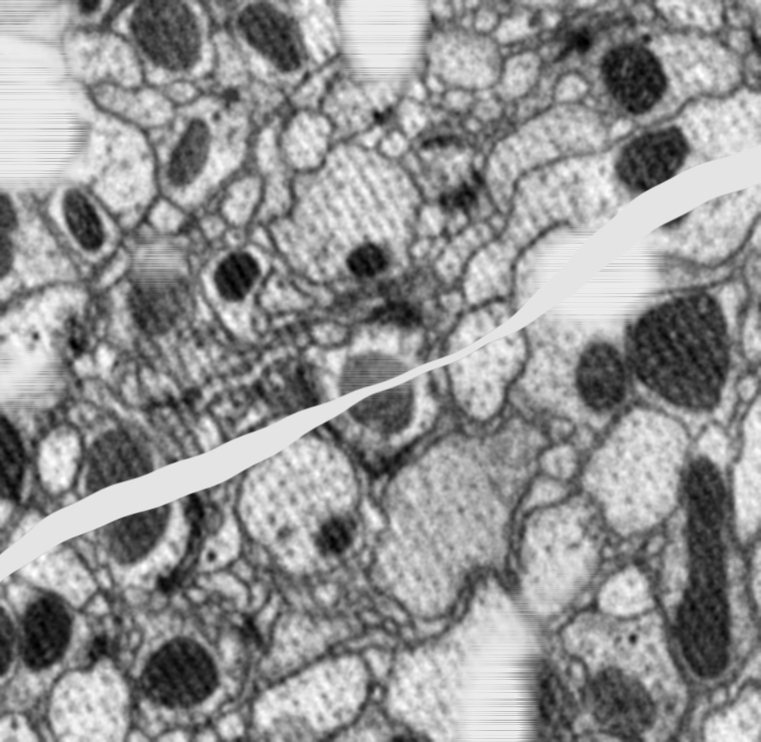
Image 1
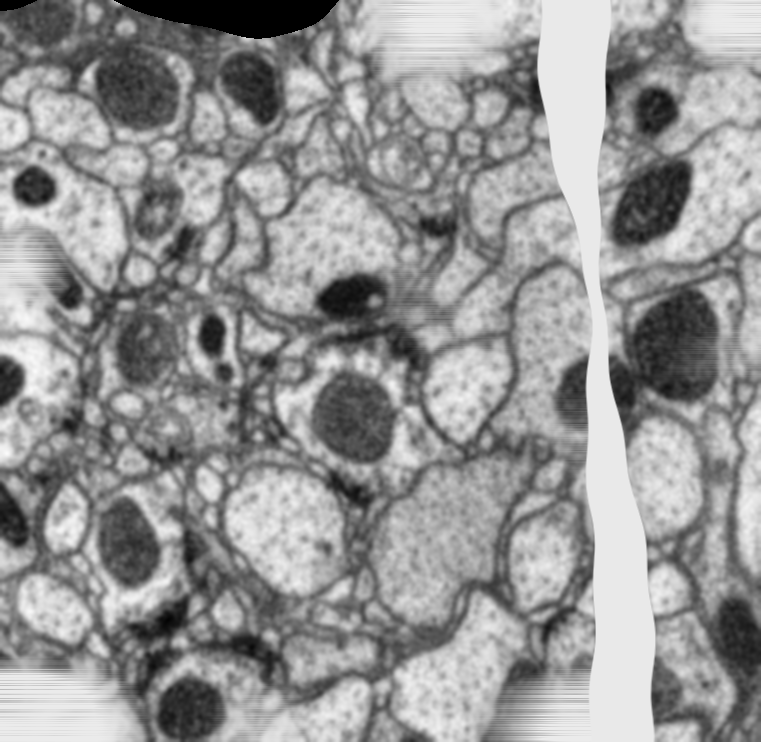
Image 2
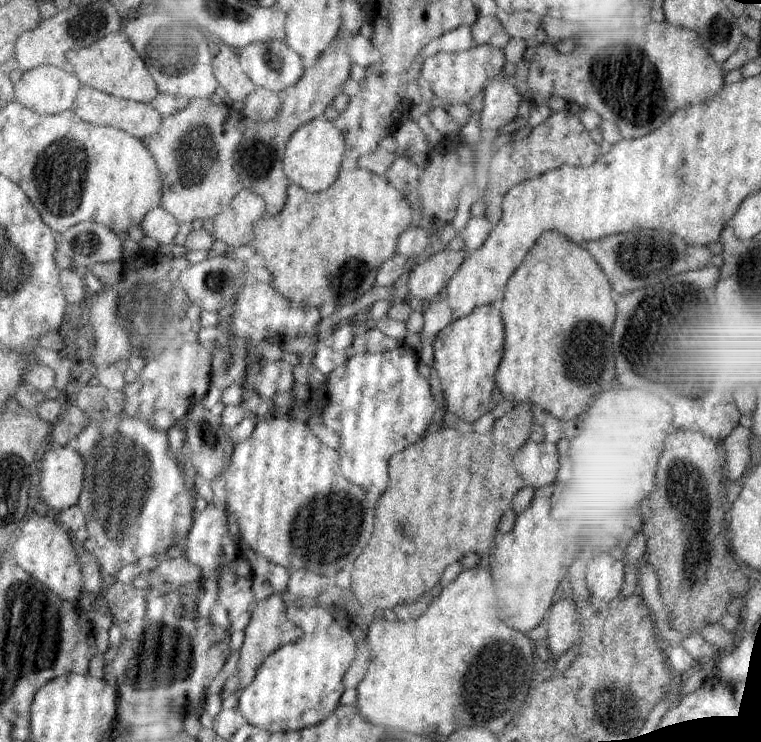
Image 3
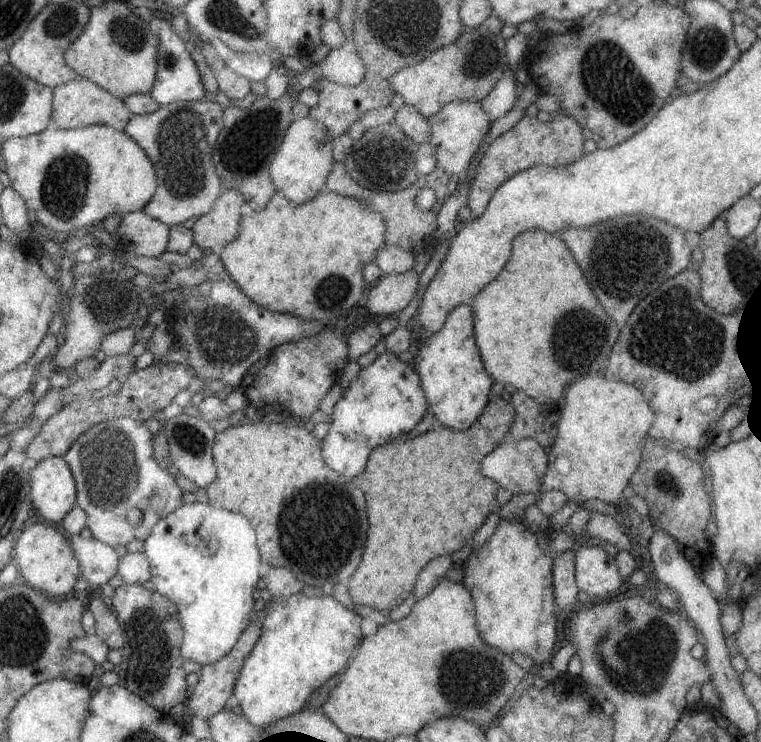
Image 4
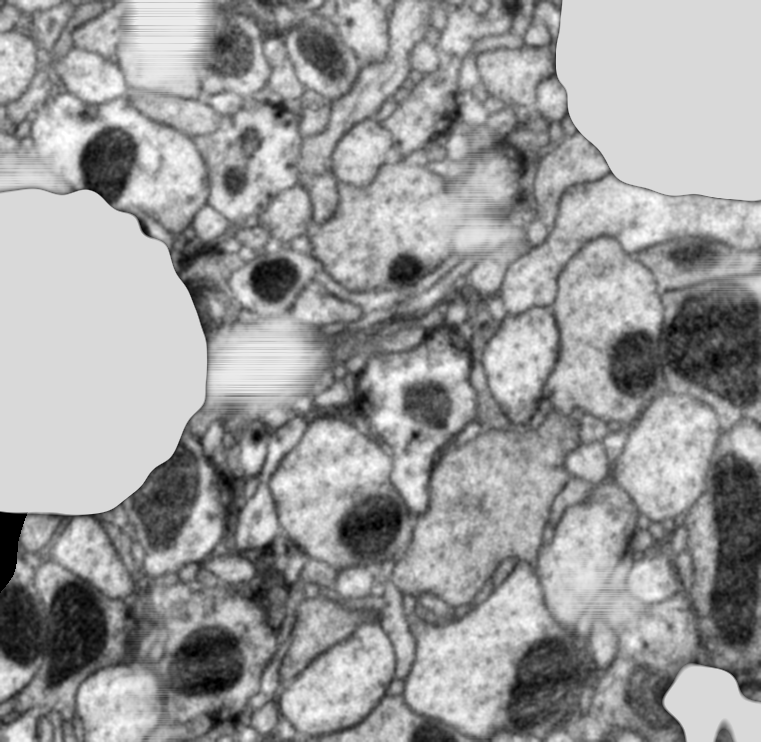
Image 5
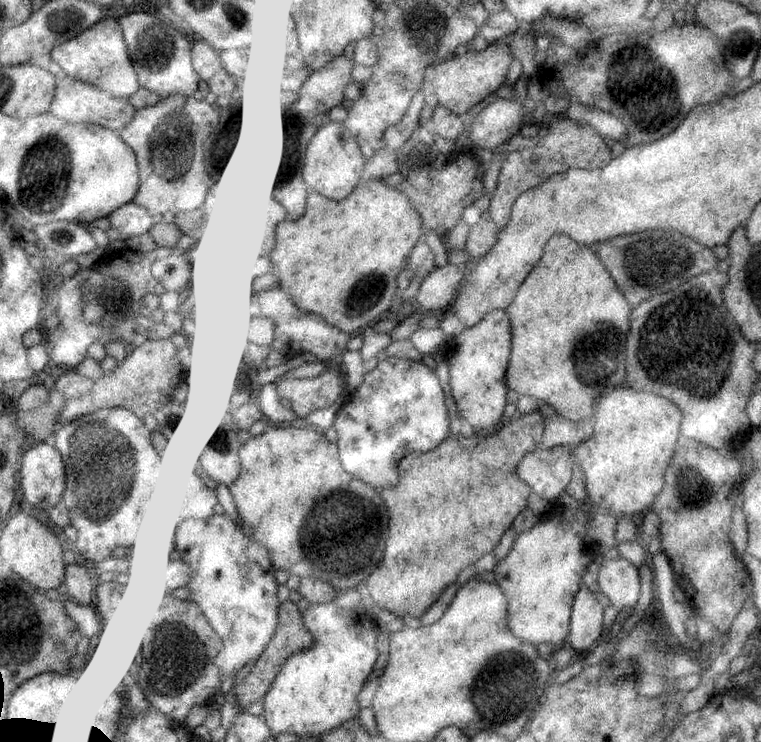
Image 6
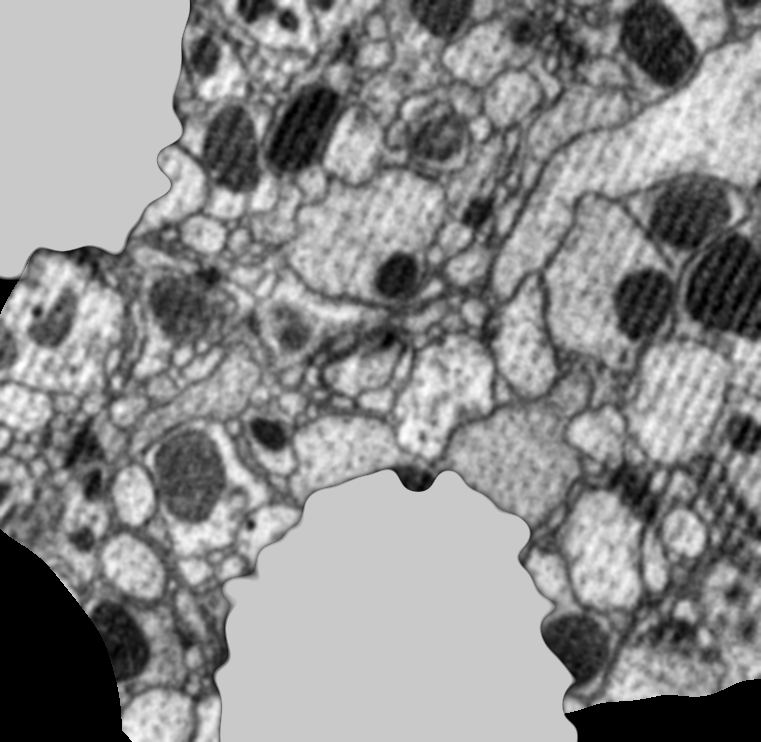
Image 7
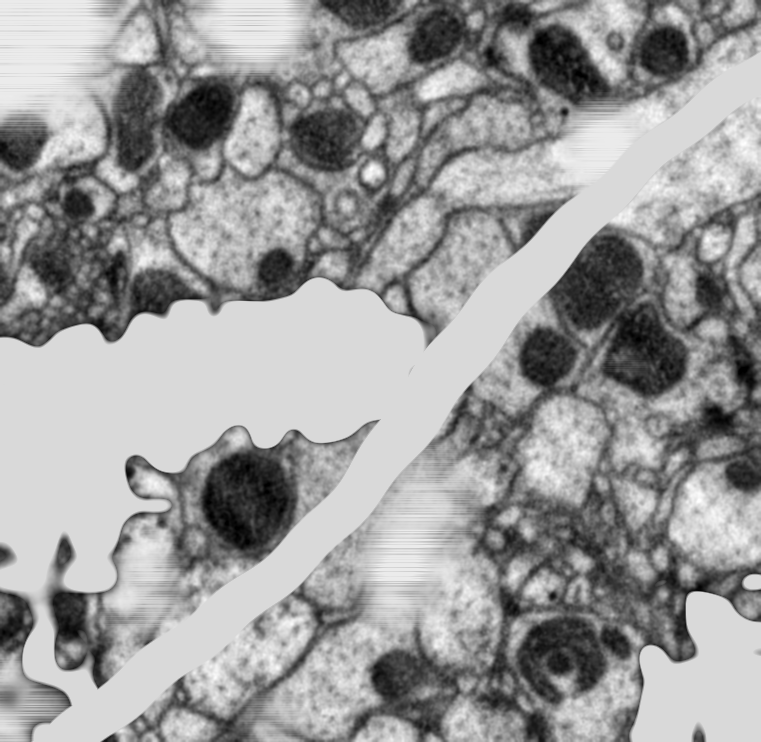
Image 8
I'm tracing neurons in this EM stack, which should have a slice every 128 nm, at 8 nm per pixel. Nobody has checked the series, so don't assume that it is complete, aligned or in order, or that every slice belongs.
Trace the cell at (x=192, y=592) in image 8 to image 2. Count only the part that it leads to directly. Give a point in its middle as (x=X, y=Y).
(x=303, y=738)

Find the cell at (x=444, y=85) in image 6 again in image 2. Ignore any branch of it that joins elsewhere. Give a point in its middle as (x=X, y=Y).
(x=438, y=101)

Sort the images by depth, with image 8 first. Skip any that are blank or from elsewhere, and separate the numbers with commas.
8, 4, 7, 6, 3, 5, 1, 2

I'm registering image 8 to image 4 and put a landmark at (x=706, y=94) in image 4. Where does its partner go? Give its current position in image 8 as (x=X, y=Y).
(x=667, y=93)

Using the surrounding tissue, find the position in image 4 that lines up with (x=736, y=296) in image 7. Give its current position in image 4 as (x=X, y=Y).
(x=674, y=344)

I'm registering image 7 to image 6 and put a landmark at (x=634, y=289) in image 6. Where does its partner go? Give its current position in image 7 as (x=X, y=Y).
(x=677, y=242)

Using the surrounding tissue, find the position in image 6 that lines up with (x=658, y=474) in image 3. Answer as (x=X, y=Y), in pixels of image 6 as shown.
(x=673, y=478)

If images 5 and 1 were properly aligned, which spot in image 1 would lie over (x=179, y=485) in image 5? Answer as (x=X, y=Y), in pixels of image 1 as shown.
(x=129, y=472)

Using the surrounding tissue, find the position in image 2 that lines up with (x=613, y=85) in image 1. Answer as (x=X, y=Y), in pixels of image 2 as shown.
(x=633, y=117)

